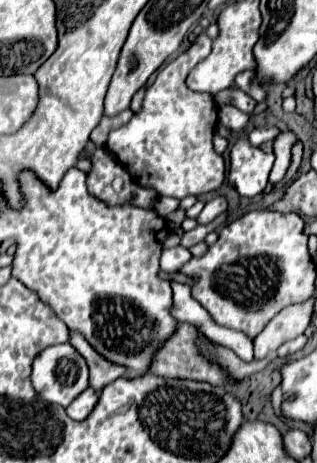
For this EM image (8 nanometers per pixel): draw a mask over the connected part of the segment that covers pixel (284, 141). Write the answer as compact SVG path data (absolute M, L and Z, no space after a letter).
M288 130L280 132L274 138L274 156L276 156L276 162L274 162L274 168L270 172L270 186L276 186L286 176L288 166L292 162L292 146L296 144L296 140L298 140L296 134L292 134Z

